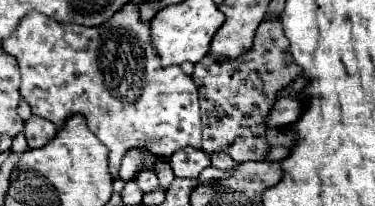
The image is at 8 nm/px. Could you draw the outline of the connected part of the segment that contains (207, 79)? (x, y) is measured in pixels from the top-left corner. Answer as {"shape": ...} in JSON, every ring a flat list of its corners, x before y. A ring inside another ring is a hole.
{"shape":[[270,16,264,18,264,22,258,26,258,32,254,36,254,46,250,52,242,54,238,60,222,60,222,56,208,54,206,60,200,60,194,66,192,80,200,94,200,108,202,108,202,136,204,146,202,150,206,154,214,152,226,152,234,162,248,162,248,160,266,160,270,152,270,144,266,142,266,112,274,106,274,100,278,100,278,94,288,88,298,76,300,76,298,64,294,64,294,58,288,50,288,40,284,36,284,28,280,20,272,20]]}

